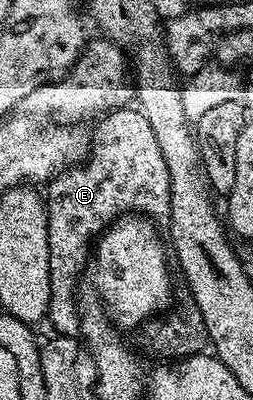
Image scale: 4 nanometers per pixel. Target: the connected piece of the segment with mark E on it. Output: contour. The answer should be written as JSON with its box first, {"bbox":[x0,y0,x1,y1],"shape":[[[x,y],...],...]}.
{"bbox":[44,107,170,335],"shape":[[[137,107],[111,109],[100,120],[88,137],[90,158],[83,165],[75,163],[63,169],[44,189],[50,252],[48,322],[58,335],[79,332],[76,290],[98,238],[119,217],[141,215],[146,219],[166,219],[170,215],[168,165],[142,110]]]}

